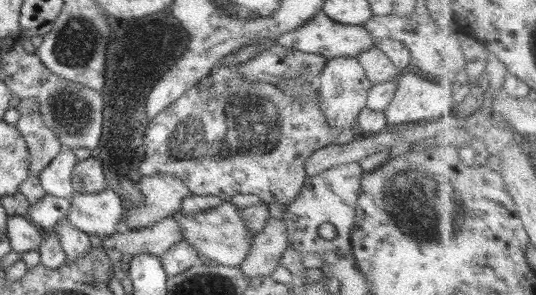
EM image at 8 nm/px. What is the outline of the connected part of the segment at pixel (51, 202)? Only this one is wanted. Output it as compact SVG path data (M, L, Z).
M47 194L40 202L30 206L27 216L32 224L38 224L38 226L42 226L44 230L47 230L58 224L60 220L66 219L70 207L70 199Z

